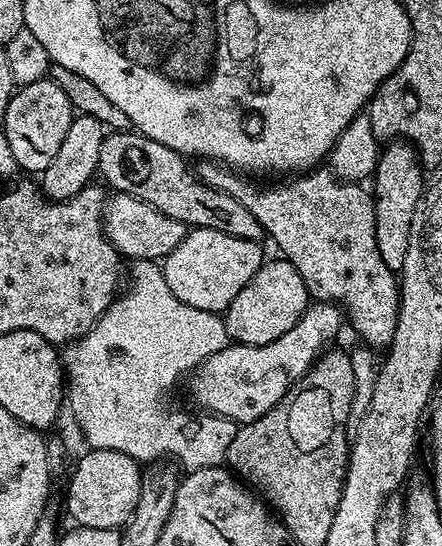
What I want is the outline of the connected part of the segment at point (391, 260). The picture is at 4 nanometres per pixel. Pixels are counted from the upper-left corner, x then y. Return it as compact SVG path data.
M390 141L381 148L378 156L378 164L372 176L372 194L374 196L374 212L376 213L376 249L380 249L380 258L384 265L394 272L401 272L404 260L408 257L408 237L413 231L414 214L418 208L418 202L422 200L424 190L424 168L418 158L418 152L405 141Z

